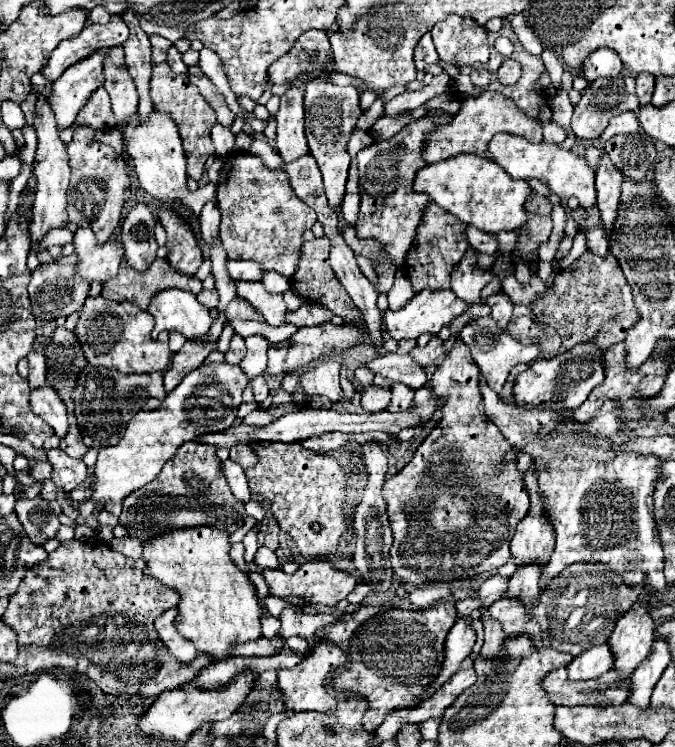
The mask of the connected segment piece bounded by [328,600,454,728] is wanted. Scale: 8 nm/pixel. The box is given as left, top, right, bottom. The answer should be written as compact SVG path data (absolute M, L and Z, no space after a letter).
M442 600L436 606L430 606L426 610L402 610L402 608L388 608L386 612L376 614L376 618L366 620L352 636L346 654L350 654L352 668L340 668L332 680L328 680L328 686L332 686L336 692L358 692L362 694L370 708L364 714L364 728L378 728L388 714L402 708L416 708L418 702L414 698L422 698L428 692L428 686L438 676L442 662L444 662L444 642L452 628L452 602Z

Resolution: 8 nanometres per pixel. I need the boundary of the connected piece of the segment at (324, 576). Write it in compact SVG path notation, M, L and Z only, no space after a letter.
M322 558L318 562L306 562L294 574L286 574L286 572L282 572L278 568L278 570L264 570L262 576L266 578L266 582L270 586L270 594L274 594L278 598L288 598L288 596L294 594L294 596L310 598L314 604L322 604L322 606L334 606L334 604L338 604L356 586L356 576L340 572L338 568L334 568L332 564L328 564L326 558Z

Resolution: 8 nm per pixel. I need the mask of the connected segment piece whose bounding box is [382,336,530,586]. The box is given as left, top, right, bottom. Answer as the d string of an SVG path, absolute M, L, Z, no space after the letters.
M456 338L454 348L434 370L430 380L432 390L446 400L442 408L442 420L432 430L432 434L420 444L412 462L404 466L394 478L384 484L384 498L388 502L388 522L394 536L390 554L394 574L410 584L438 584L452 582L460 578L470 578L480 572L494 572L498 568L498 548L510 544L514 526L526 516L530 498L524 480L520 480L520 470L516 462L504 464L504 456L510 444L504 440L502 432L484 416L482 394L480 394L480 368L472 360L468 346L462 338Z

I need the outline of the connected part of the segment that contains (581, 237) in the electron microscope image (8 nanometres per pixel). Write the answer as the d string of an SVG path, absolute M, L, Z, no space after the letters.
M579 231L573 240L570 253L559 261L554 259L552 271L557 273L569 268L587 250L585 234L583 231Z

